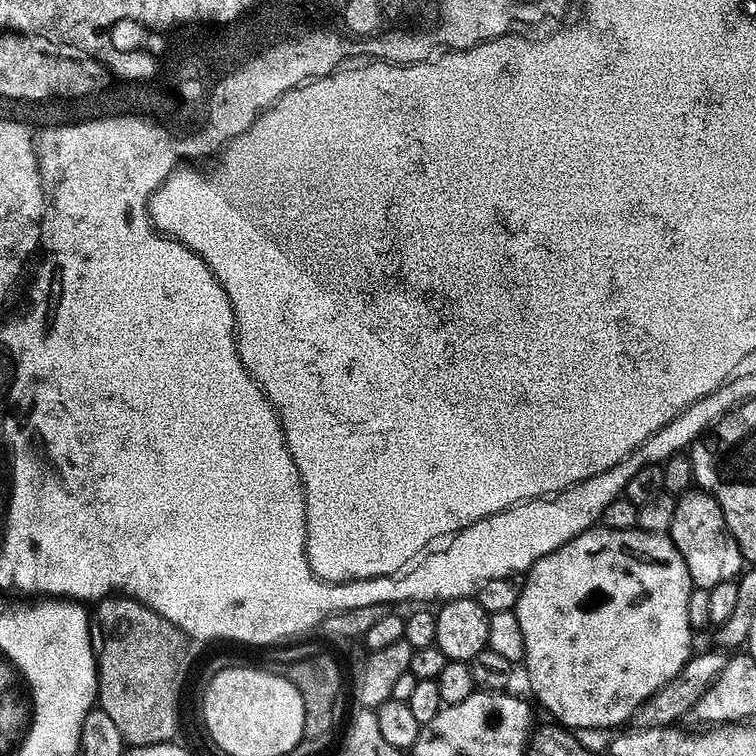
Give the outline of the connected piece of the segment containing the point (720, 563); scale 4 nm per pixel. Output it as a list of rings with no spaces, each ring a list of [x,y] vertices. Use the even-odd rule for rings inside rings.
[[[695,490],[682,495],[676,501],[671,537],[674,546],[682,554],[688,567],[688,573],[697,589],[707,590],[727,580],[736,580],[740,576],[746,561],[740,552],[738,542],[726,526],[722,506],[711,494]]]

